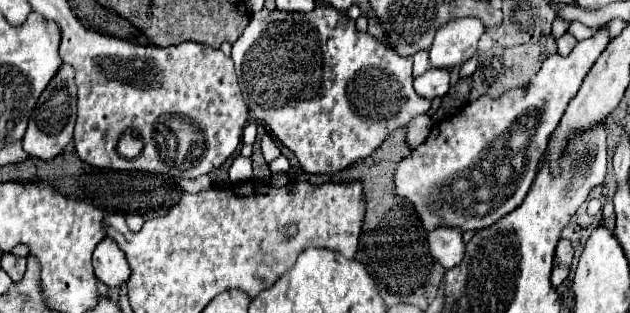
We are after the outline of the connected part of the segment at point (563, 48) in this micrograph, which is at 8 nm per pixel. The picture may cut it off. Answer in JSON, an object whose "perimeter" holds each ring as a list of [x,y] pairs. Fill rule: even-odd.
{"perimeter":[[[566,32],[564,36],[560,36],[560,38],[558,38],[558,54],[568,56],[576,44],[578,44],[578,40],[576,40],[572,34],[568,34],[568,32]]]}

